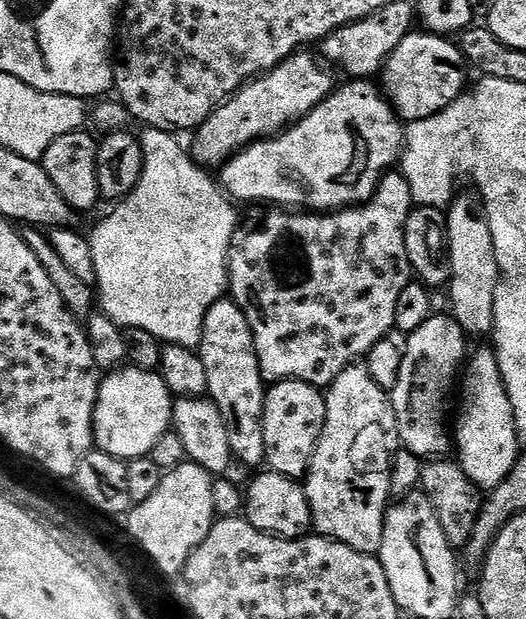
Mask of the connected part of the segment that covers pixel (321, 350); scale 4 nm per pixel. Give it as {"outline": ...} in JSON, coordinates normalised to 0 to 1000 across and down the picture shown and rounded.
{"outline":[[[741,275],[696,330],[624,346],[519,339],[490,381],[481,375],[445,381],[435,399],[433,470],[477,527],[504,616],[567,614],[624,628],[652,598],[681,586],[713,553],[749,535],[759,478],[781,454],[770,367],[787,334],[774,288]]]}

